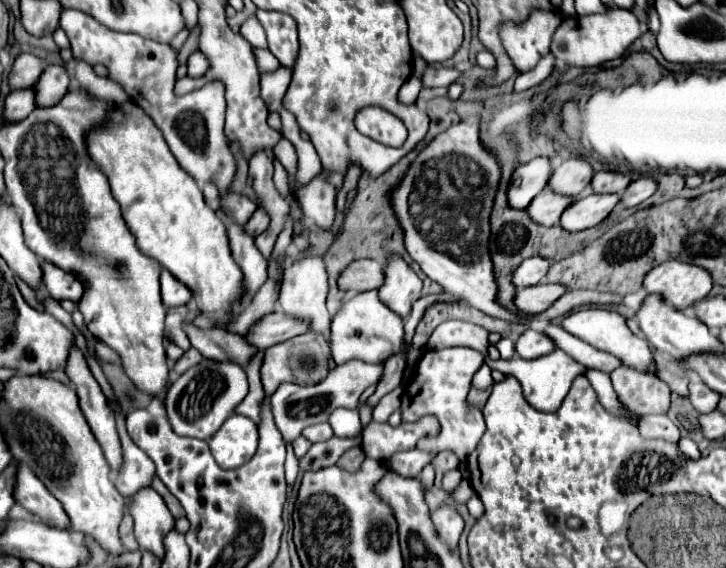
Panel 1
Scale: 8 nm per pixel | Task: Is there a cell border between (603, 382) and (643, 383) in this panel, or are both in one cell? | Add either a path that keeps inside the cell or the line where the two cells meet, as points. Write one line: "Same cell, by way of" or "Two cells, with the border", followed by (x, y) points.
Two cells, with the border (610, 374), (614, 390), (618, 393), (622, 404), (634, 414), (644, 417)

